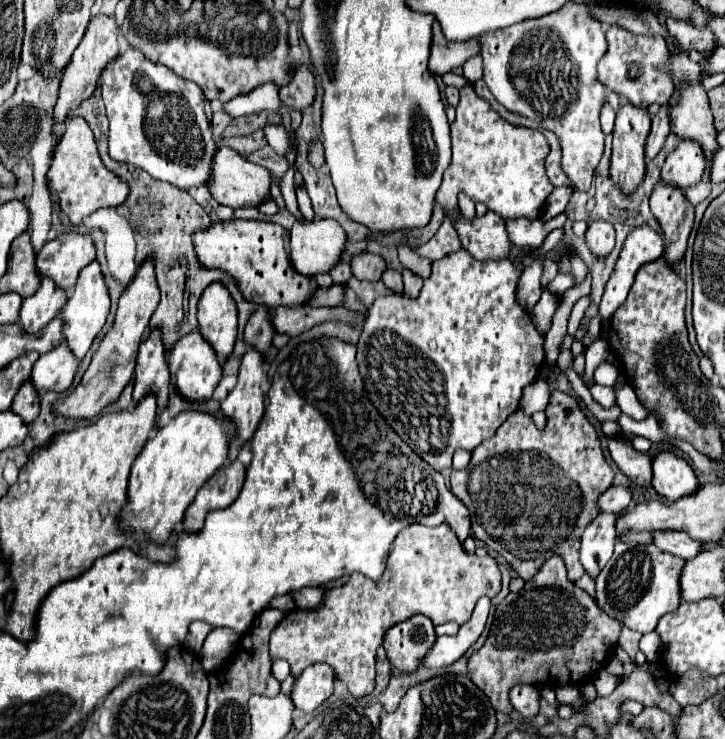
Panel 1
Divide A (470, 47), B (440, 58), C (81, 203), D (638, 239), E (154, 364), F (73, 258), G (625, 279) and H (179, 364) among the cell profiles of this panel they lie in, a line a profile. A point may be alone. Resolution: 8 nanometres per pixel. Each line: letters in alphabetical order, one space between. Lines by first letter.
A B
C
D G
E
F
H

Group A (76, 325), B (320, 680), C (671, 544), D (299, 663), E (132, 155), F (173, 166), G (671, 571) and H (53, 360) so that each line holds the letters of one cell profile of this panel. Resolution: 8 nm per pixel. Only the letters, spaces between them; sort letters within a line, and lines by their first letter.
A
B
C
D
E F
G
H

